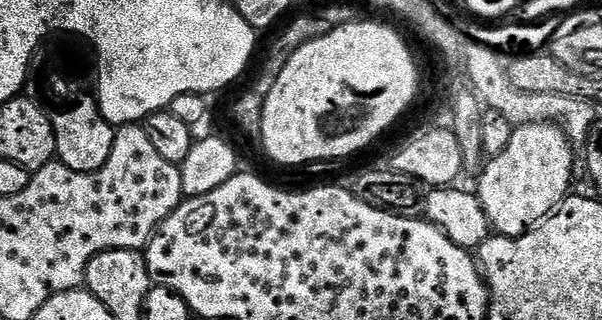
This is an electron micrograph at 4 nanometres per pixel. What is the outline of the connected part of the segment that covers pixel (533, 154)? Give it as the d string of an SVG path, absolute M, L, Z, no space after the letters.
M523 123L515 126L508 149L493 156L477 176L478 200L480 205L484 205L484 213L488 213L488 221L497 234L515 239L558 210L563 199L572 191L573 150L575 148L569 137L557 123Z

